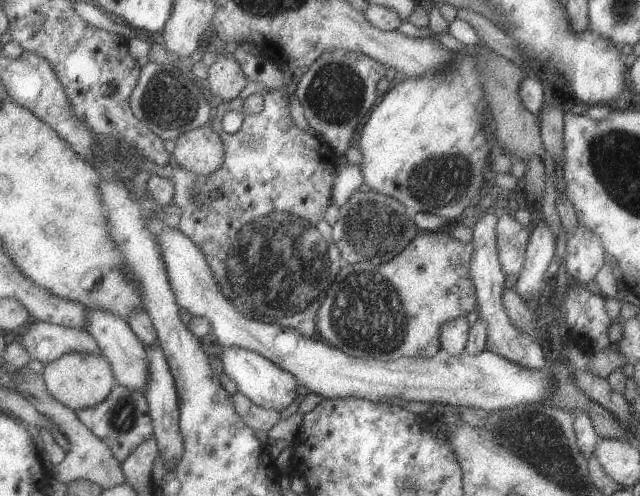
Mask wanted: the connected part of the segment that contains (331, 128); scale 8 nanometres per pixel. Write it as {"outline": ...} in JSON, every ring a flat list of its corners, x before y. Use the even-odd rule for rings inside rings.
{"outline":[[347,49,324,52,301,76,295,94,301,102,305,119,334,148,339,157,354,153,351,146,357,124,361,124,375,102,379,100,378,84,387,76,389,67,364,55]]}

